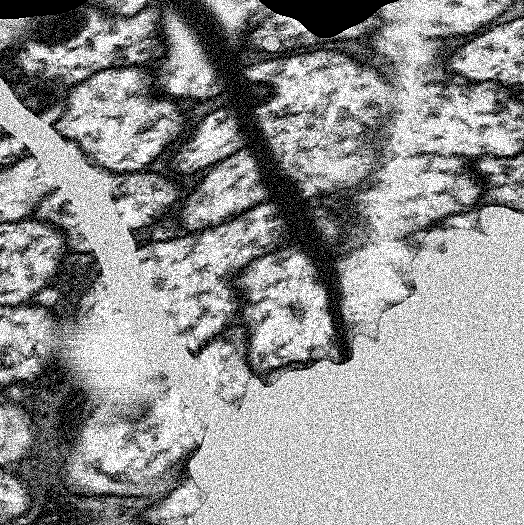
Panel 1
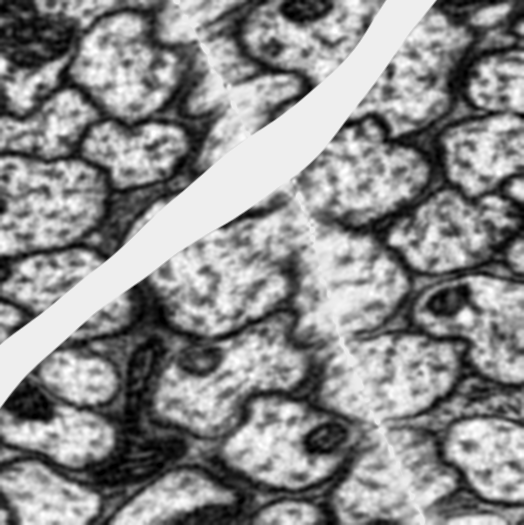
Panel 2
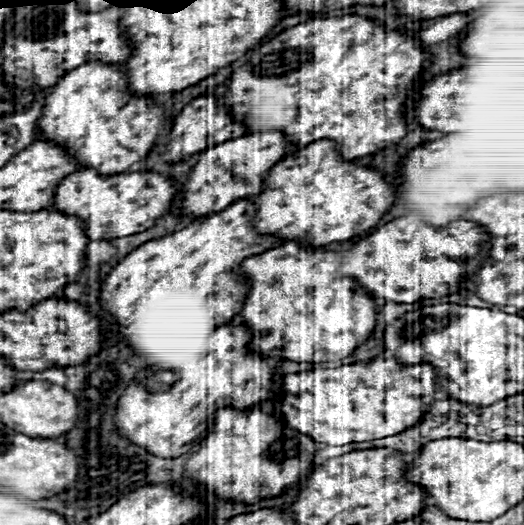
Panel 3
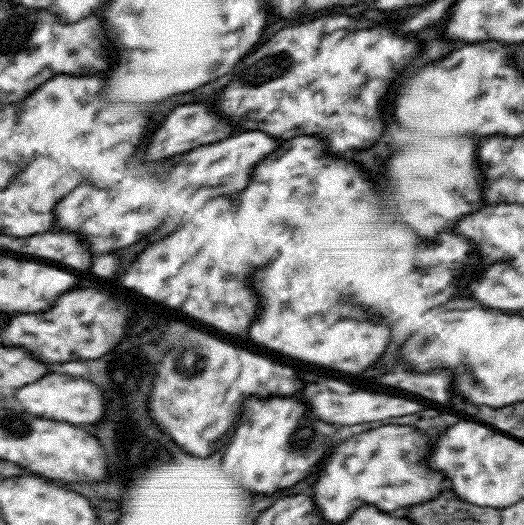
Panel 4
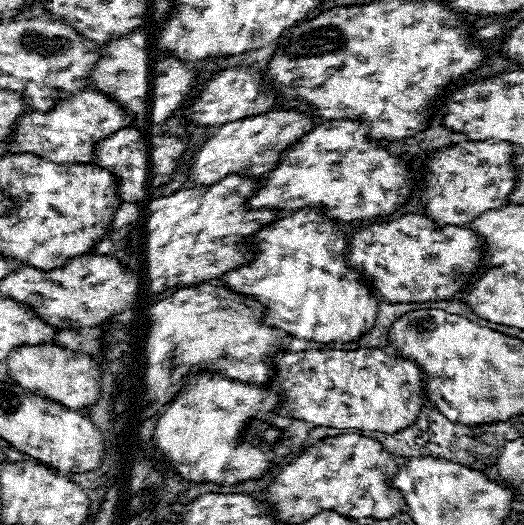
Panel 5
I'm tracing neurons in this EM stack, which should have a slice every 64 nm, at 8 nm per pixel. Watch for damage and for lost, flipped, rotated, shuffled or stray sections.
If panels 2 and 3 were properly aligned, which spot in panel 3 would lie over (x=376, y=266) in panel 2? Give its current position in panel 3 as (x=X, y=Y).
(x=329, y=294)

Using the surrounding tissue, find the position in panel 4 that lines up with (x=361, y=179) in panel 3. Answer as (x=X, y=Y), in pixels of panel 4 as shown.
(x=334, y=177)

